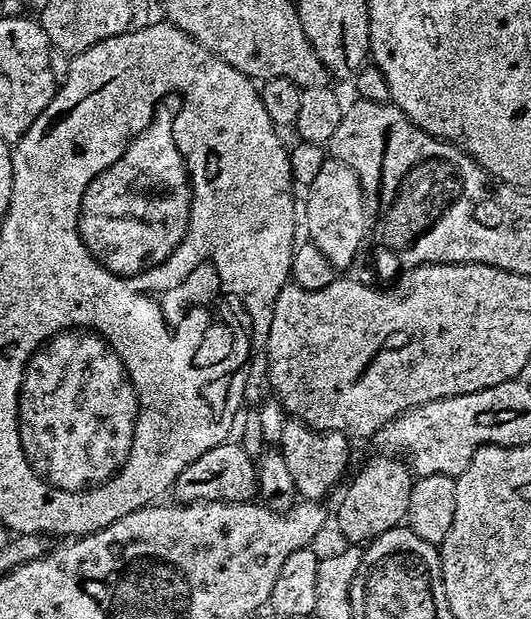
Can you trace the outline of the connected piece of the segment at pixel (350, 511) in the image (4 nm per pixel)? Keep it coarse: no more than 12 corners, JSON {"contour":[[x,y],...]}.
{"contour":[[372,463],[338,507],[338,531],[366,545],[403,526],[409,466]]}

